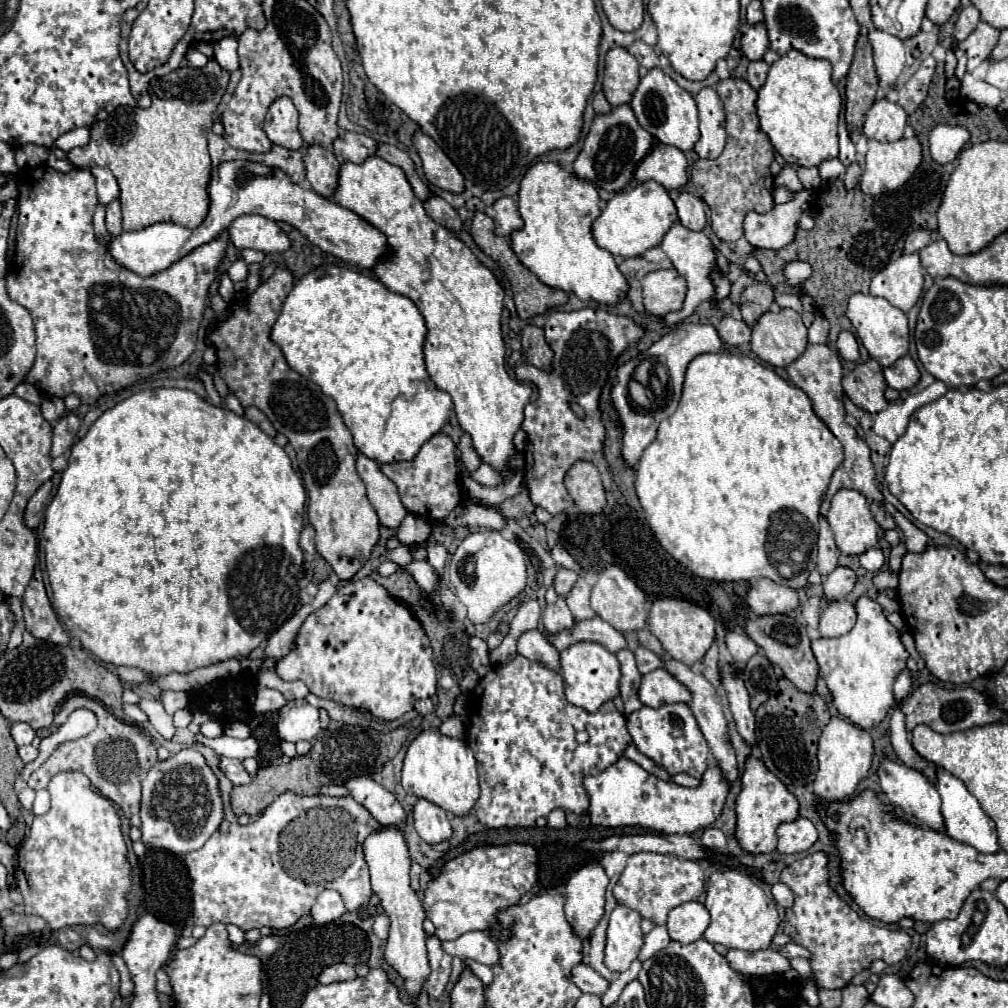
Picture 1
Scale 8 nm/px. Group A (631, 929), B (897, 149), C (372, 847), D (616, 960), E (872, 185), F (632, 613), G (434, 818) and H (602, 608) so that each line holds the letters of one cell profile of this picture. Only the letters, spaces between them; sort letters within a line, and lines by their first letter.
A D
B E
C
F H
G

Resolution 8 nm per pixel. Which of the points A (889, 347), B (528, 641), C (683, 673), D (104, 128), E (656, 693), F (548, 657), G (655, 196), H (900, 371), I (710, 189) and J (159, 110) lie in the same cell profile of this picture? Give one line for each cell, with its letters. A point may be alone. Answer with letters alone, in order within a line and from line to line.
A
B F
C
D J
E
G
H
I

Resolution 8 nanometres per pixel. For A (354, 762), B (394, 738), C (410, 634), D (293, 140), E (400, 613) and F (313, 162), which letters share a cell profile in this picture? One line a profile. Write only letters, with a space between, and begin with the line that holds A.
A B
C E
D
F

